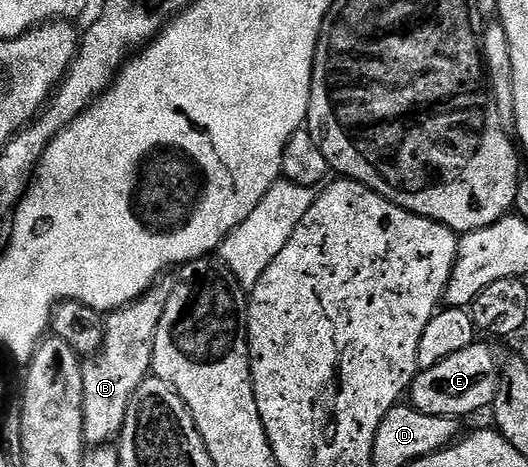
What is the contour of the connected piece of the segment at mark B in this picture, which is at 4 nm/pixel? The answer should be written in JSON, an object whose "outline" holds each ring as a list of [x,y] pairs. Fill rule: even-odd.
{"outline":[[[155,283],[144,295],[130,305],[114,309],[105,317],[105,338],[100,353],[86,360],[81,366],[83,371],[83,435],[86,446],[96,447],[116,442],[121,428],[127,419],[127,407],[131,395],[150,376],[153,368],[153,348],[155,331],[173,285]]]}

